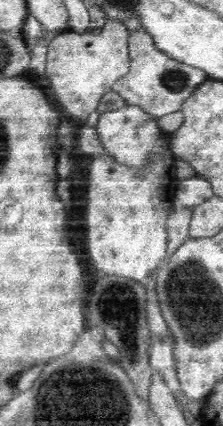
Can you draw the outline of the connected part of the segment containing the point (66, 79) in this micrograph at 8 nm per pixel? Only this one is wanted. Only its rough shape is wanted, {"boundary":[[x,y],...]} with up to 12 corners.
{"boundary":[[67,30],[45,74],[60,106],[86,121],[131,70],[131,32]]}

